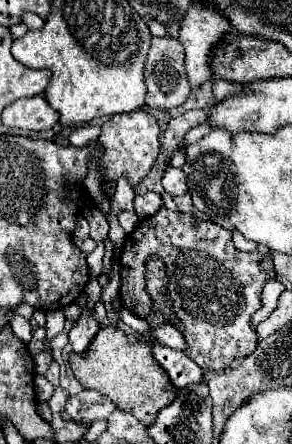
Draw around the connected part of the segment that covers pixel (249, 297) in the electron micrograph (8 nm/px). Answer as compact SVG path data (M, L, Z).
M162 206L154 216L140 220L120 250L120 300L126 310L140 318L146 318L152 308L144 288L144 262L152 254L158 254L166 264L168 294L180 318L178 328L188 342L186 354L206 374L226 370L234 360L256 350L256 330L250 326L250 318L262 306L262 286L276 276L270 254L240 252L232 244L232 234L222 226Z

